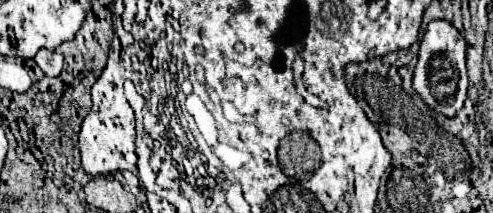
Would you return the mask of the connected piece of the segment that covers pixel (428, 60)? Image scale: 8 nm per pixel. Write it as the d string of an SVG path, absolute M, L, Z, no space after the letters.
M437 18L427 24L419 46L419 60L413 74L413 86L421 94L421 98L441 114L455 116L455 112L463 106L467 98L469 80L465 68L465 52L467 52L465 36L451 22Z

